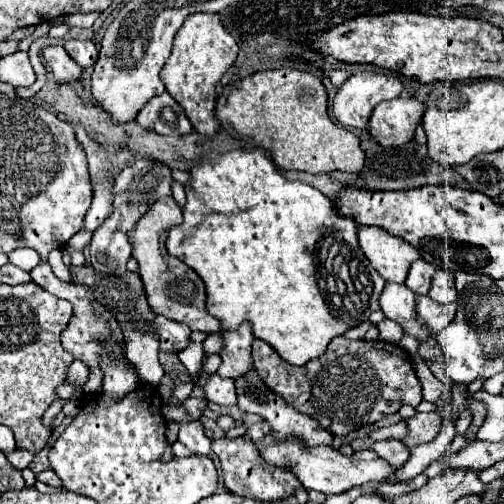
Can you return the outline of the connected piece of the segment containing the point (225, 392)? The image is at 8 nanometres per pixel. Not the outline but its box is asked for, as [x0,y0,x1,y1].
[204,374,236,406]

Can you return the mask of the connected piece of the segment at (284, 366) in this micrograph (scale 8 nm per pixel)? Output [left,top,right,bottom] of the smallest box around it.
[252,336,422,436]

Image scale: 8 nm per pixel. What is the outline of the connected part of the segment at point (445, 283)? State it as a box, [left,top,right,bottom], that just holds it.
[428,268,456,304]

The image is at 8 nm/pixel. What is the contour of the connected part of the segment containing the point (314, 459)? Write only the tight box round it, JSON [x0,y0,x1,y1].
[246,422,396,494]

